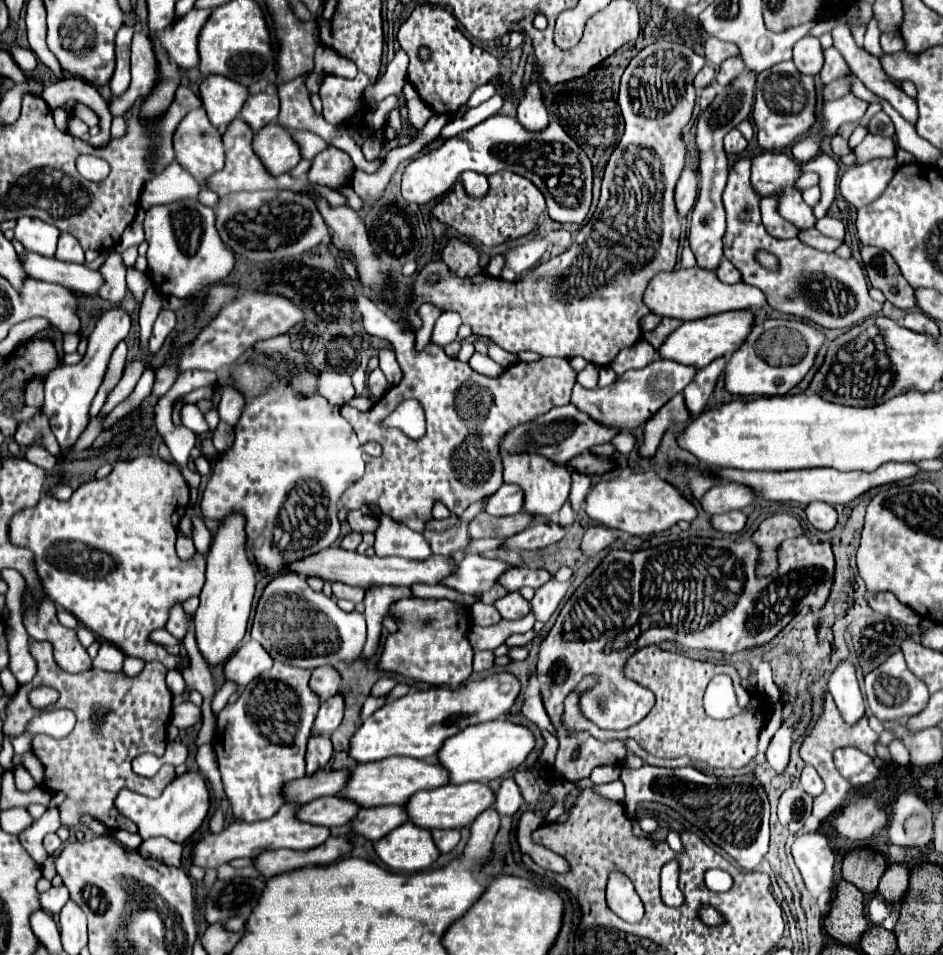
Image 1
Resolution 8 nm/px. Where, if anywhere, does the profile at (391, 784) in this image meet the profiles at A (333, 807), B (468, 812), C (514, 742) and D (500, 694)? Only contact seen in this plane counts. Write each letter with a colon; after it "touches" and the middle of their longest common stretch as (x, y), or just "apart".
A: touches (350, 800)
B: touches (423, 790)
C: touches (445, 769)
D: touches (398, 755)

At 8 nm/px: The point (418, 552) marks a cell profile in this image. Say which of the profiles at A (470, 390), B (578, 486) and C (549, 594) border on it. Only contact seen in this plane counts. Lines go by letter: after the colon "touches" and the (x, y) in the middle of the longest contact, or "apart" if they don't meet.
A: touches (402, 522)
B: apart
C: apart

